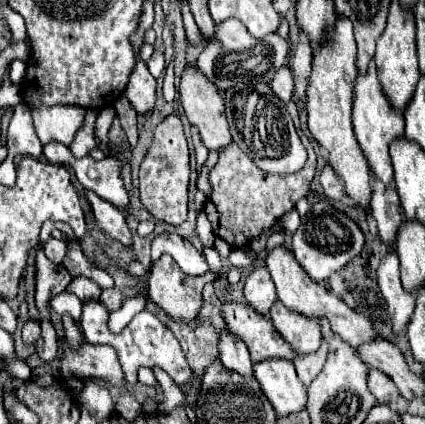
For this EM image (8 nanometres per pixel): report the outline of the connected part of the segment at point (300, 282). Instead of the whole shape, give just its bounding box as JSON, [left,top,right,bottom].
[265,246,379,348]

